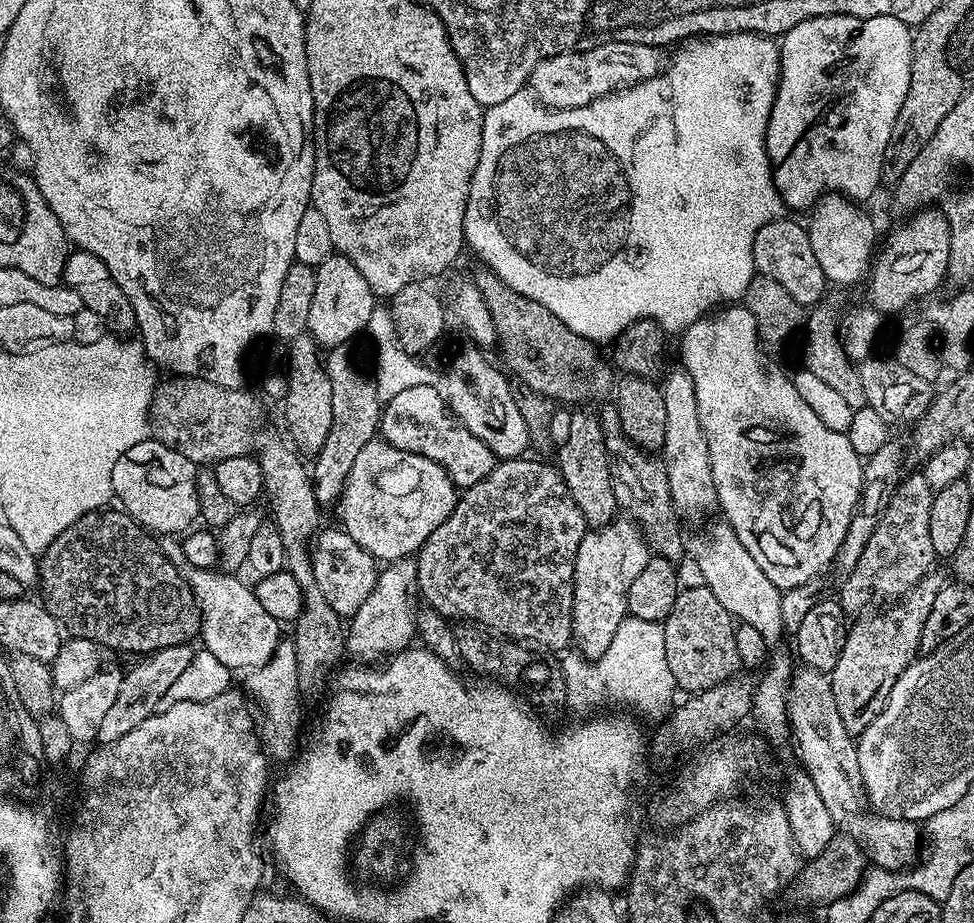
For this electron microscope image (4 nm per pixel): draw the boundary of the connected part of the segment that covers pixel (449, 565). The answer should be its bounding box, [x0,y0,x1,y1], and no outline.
[415,458,586,654]

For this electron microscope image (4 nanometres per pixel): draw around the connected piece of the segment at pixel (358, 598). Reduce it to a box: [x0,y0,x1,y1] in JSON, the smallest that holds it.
[310,527,378,618]

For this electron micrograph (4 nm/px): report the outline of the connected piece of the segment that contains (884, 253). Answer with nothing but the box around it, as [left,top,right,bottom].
[868,206,950,314]

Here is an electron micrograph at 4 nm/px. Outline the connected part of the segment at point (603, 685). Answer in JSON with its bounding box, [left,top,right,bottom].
[559,616,678,722]

